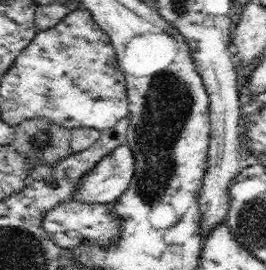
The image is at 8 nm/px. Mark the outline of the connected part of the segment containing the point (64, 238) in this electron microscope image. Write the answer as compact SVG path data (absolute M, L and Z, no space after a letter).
M79 199L60 202L44 214L42 225L48 237L57 245L66 249L74 249L83 241L91 241L93 245L108 247L119 240L121 229L119 219L111 212L109 204L83 202Z

